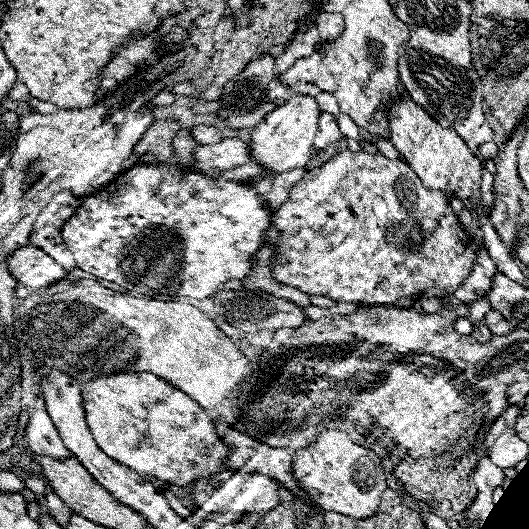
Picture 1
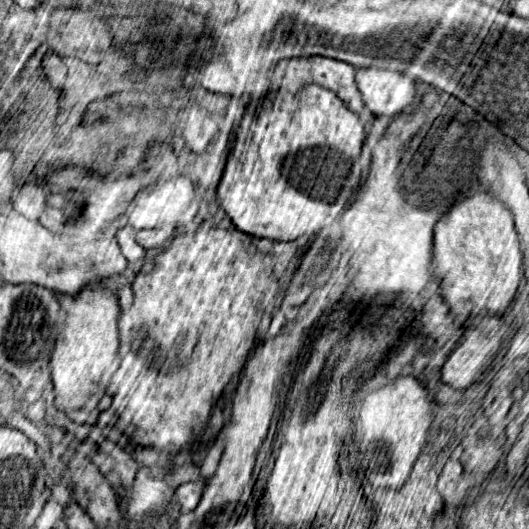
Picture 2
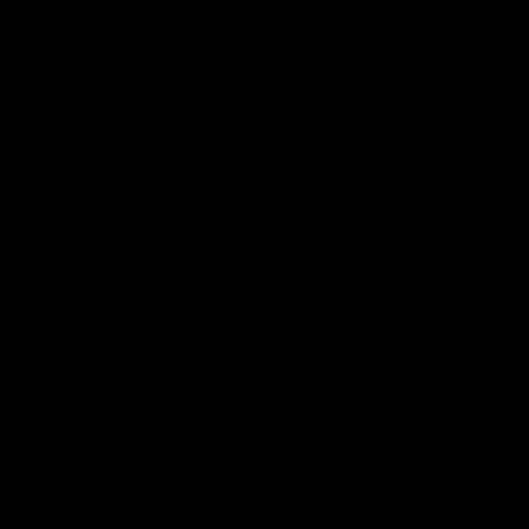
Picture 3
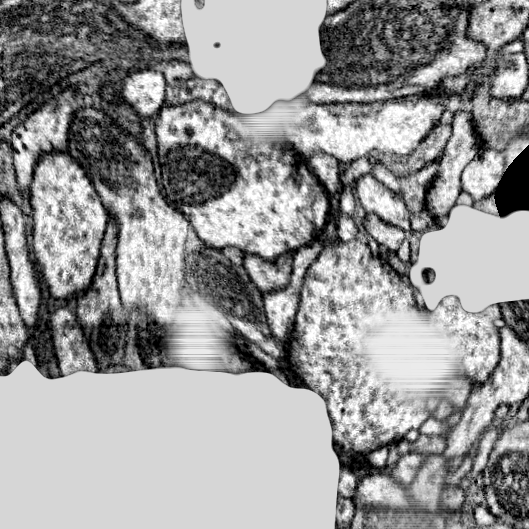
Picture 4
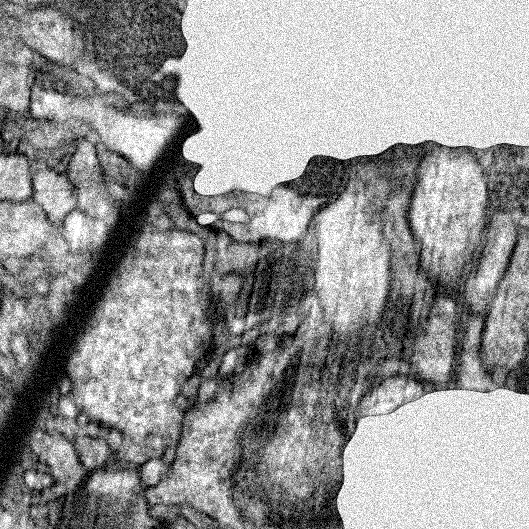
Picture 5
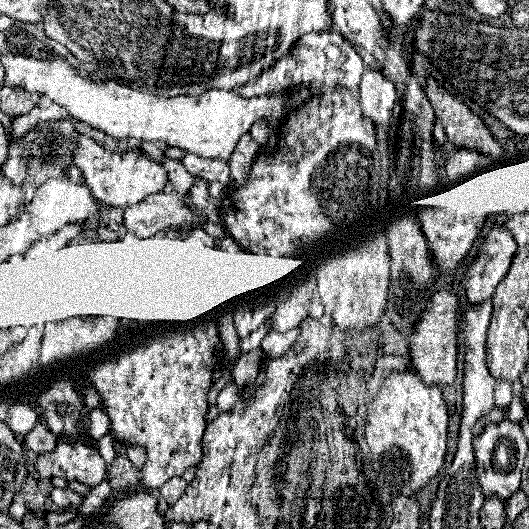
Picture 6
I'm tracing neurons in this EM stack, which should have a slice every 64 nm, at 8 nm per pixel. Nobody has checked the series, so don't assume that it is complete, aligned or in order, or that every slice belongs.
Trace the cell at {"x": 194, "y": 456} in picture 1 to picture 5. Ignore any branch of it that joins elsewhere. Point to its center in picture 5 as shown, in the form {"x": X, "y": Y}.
{"x": 448, "y": 210}

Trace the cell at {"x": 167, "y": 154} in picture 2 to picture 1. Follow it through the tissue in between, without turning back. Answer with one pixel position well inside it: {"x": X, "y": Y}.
{"x": 250, "y": 96}

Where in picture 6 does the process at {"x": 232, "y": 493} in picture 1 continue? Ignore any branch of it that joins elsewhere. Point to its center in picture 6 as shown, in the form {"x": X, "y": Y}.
{"x": 434, "y": 348}

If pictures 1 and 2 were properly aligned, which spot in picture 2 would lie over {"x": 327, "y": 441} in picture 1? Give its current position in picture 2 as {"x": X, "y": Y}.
{"x": 376, "y": 399}

